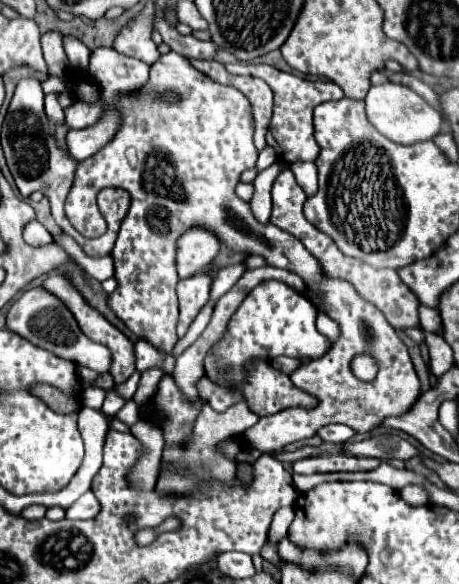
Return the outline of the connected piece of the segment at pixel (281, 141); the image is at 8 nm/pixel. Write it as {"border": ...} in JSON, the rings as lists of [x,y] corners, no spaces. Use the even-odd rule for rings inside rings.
{"border":[[[240,63],[246,65],[248,73],[242,75],[252,75],[264,79],[273,91],[273,113],[268,129],[268,145],[276,149],[276,155],[286,161],[286,163],[298,163],[298,161],[316,161],[318,159],[318,143],[314,139],[314,127],[312,127],[312,111],[316,105],[332,99],[342,99],[344,93],[336,83],[324,83],[324,81],[304,81],[296,75],[278,71],[272,65],[258,65],[258,63]]]}

